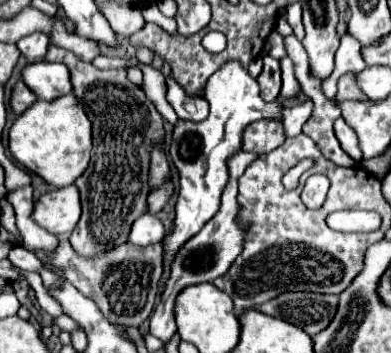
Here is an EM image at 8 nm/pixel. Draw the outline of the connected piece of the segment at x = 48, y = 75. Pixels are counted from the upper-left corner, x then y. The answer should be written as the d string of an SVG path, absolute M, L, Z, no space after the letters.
M37 61L23 69L23 81L27 87L45 101L53 101L59 95L67 95L73 91L69 71L63 63Z

